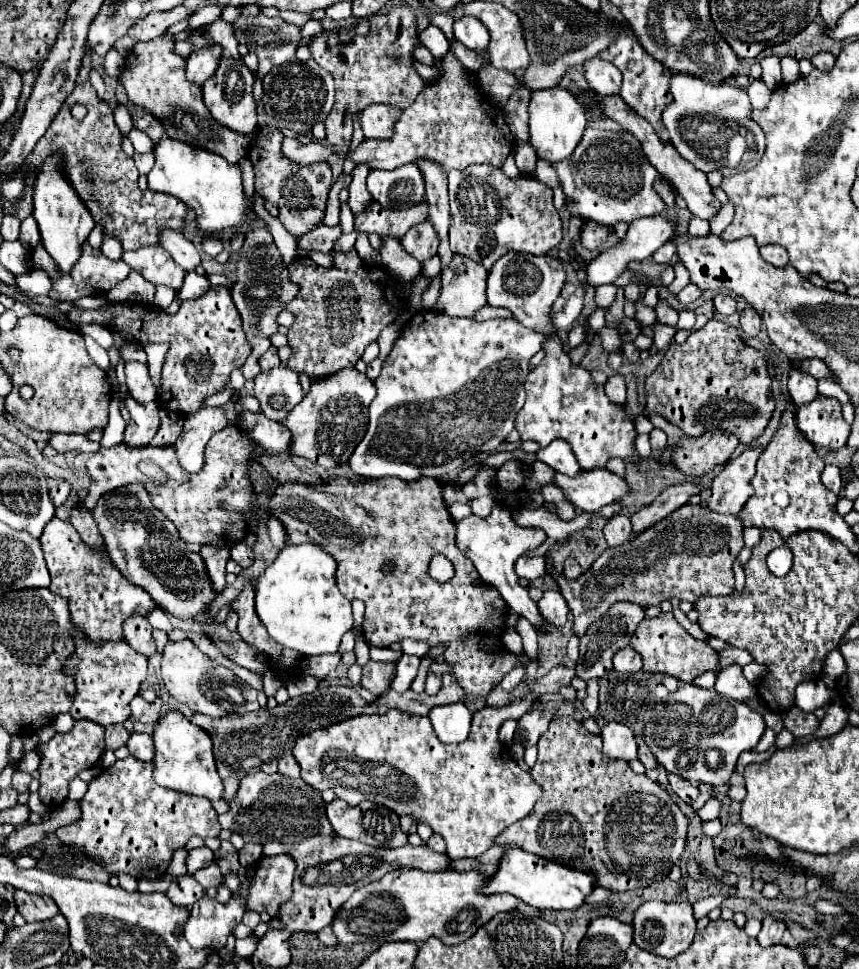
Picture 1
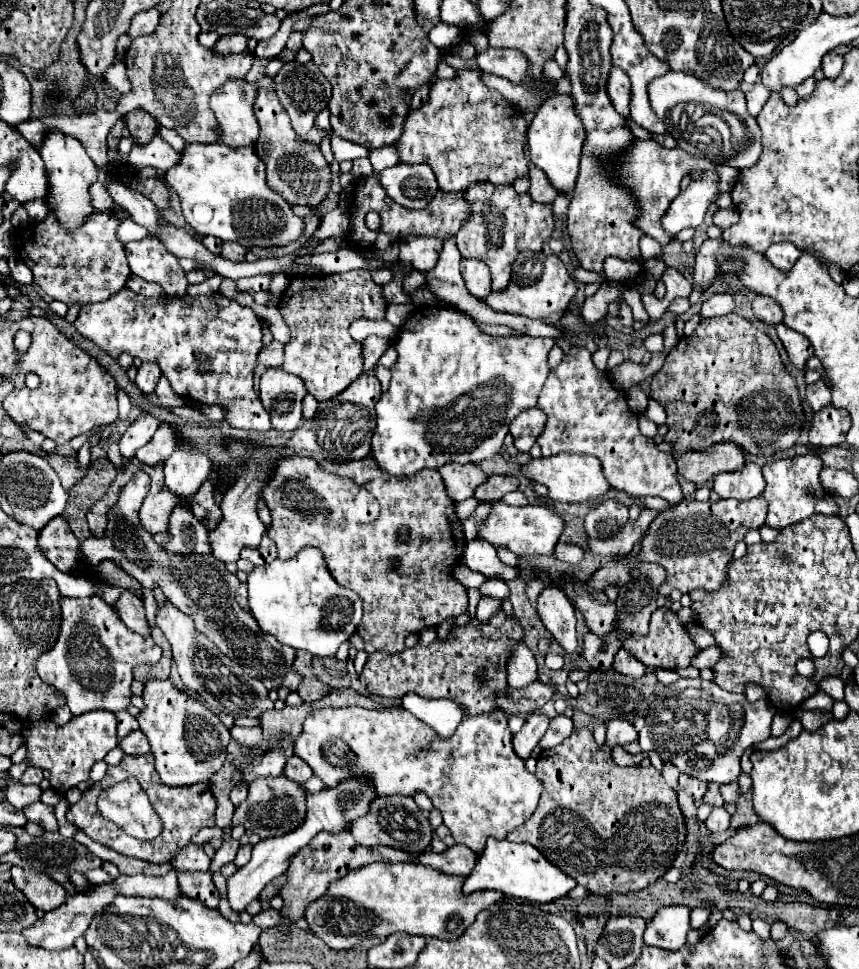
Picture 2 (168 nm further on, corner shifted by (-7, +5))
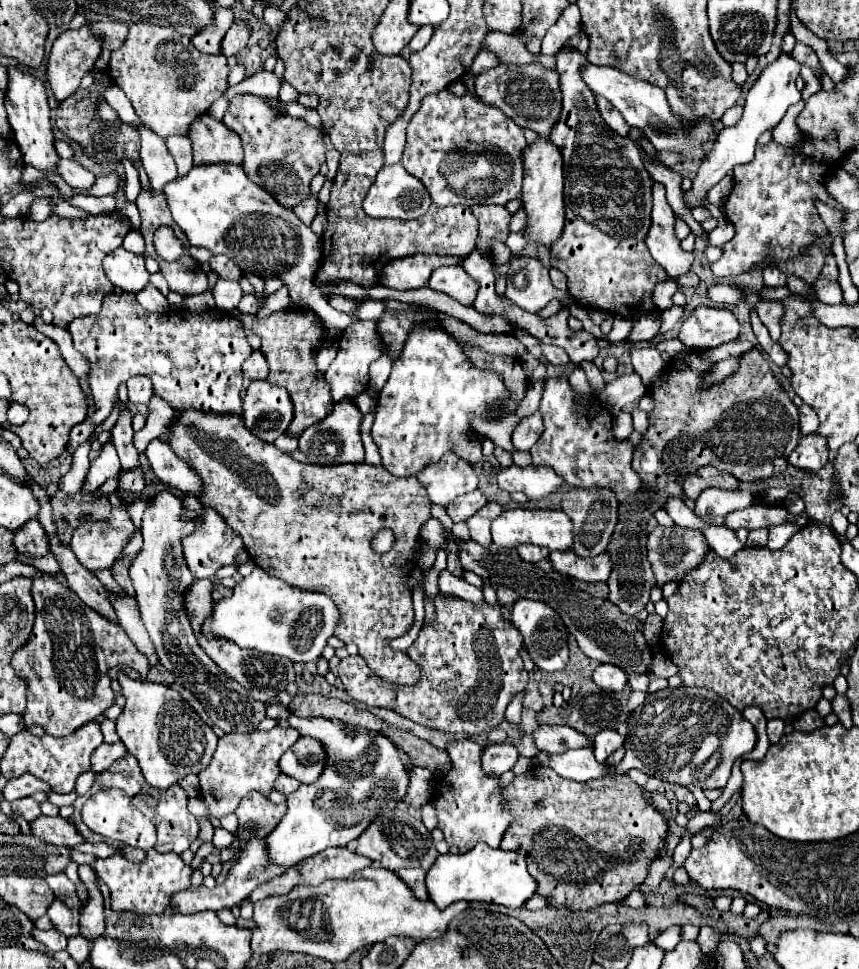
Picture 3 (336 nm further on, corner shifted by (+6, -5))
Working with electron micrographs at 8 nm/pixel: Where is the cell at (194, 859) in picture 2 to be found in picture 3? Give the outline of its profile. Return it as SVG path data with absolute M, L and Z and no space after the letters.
M149 850L145 860L135 864L131 860L125 860L123 856L113 856L105 860L95 862L95 872L105 880L105 884L111 890L111 910L113 912L131 912L135 916L151 916L151 914L165 914L169 908L171 894L177 890L187 890L191 886L191 866L181 860L175 852L155 852Z

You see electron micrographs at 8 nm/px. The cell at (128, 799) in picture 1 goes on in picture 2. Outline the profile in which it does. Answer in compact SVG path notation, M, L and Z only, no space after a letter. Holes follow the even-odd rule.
M126 754L122 758L122 762L118 764L118 768L120 768L120 782L130 778L130 776L140 782L140 786L144 788L144 792L146 792L146 796L148 796L148 800L150 800L150 804L154 808L154 812L162 820L162 832L160 832L160 836L156 836L152 840L136 840L134 836L128 836L122 828L116 828L116 824L112 824L110 820L104 820L104 816L100 816L100 812L96 808L96 800L98 800L98 796L100 796L100 792L104 788L112 786L112 778L108 774L104 780L96 782L92 788L88 788L82 794L80 802L72 804L68 814L66 814L68 822L80 826L98 844L108 846L108 848L112 848L112 850L116 850L120 854L152 862L152 864L166 864L168 860L172 860L172 856L178 852L178 848L184 848L186 844L190 844L190 838L196 836L202 828L216 826L216 822L214 822L216 798L214 798L208 784L192 784L192 786L184 786L184 788L168 788L156 776L154 756L152 754L148 754L148 756L130 756L130 754ZM90 814L94 818L90 818Z

